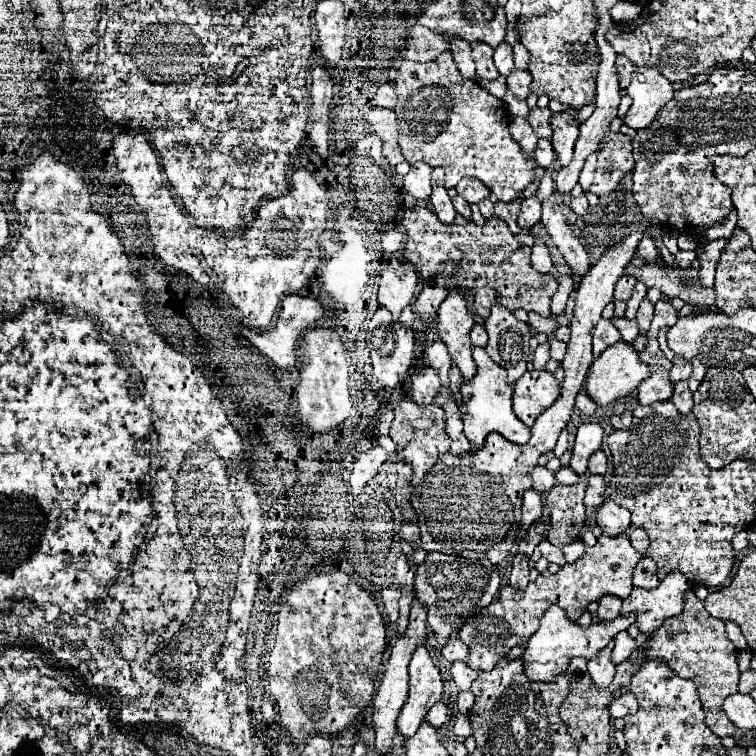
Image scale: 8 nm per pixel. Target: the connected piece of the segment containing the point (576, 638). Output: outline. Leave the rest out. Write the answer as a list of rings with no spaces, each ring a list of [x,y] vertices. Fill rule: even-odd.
[[[550,606],[540,622],[538,632],[526,642],[526,652],[522,654],[526,676],[536,682],[550,682],[552,678],[556,678],[558,674],[562,674],[568,668],[572,658],[576,658],[576,656],[582,656],[586,660],[594,658],[618,632],[628,630],[628,626],[634,622],[636,622],[636,616],[634,616],[634,612],[630,612],[630,614],[618,616],[610,622],[592,622],[590,626],[582,628],[578,622],[570,620],[560,606]]]

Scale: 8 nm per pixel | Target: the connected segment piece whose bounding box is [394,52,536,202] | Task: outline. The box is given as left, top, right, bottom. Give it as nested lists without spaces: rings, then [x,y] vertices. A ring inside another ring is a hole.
[[[442,52],[438,60],[418,64],[403,60],[394,80],[398,94],[398,104],[394,108],[398,118],[400,148],[408,164],[426,162],[430,166],[442,166],[446,170],[446,188],[454,188],[462,178],[472,176],[482,180],[498,200],[514,202],[522,196],[524,188],[536,180],[536,162],[524,154],[524,150],[512,140],[508,132],[508,112],[504,110],[502,100],[494,98],[488,90],[476,84],[476,80],[466,80],[458,74],[458,68],[452,60],[452,52]]]

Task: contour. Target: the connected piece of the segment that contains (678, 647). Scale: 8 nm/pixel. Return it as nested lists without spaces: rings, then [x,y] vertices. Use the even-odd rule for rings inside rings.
[[[692,590],[686,592],[682,614],[668,618],[660,628],[656,628],[650,640],[646,642],[644,652],[646,660],[658,658],[660,662],[668,664],[680,678],[690,678],[696,684],[704,708],[704,722],[720,738],[732,736],[736,730],[722,710],[724,698],[738,692],[740,672],[736,656],[736,648],[726,634],[724,622],[720,618],[710,616],[704,608],[704,602],[700,602]]]

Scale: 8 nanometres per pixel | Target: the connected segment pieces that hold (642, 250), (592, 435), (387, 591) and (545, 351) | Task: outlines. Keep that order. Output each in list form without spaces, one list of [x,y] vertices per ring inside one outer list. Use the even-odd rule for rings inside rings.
[[[644,236],[644,238],[642,238],[636,254],[638,254],[640,258],[648,260],[648,262],[656,262],[656,260],[658,260],[658,248],[656,248],[656,244],[654,244],[654,240],[652,240],[650,236]]]
[[[582,424],[576,434],[576,442],[572,448],[572,460],[570,468],[582,476],[588,472],[588,458],[594,454],[594,450],[600,448],[602,444],[604,430],[600,424]]]
[[[383,588],[380,594],[388,620],[392,623],[396,622],[399,617],[401,590],[399,588]]]
[[[540,344],[540,346],[534,350],[534,360],[532,360],[534,368],[536,368],[536,370],[544,370],[544,366],[546,366],[548,360],[550,360],[550,348],[548,348],[548,344]]]

